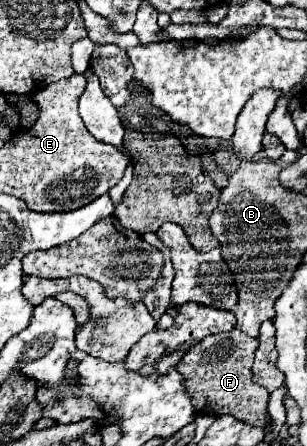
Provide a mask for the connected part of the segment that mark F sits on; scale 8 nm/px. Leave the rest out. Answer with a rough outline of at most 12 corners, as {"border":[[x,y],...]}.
{"border":[[205,337],[177,363],[199,415],[265,427],[259,341]]}

